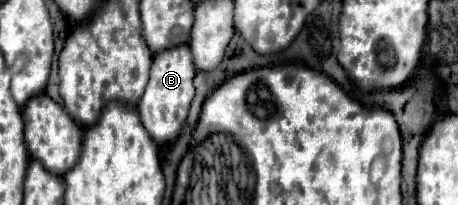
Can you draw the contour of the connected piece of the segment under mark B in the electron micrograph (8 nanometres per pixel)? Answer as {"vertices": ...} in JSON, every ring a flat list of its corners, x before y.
{"vertices":[[186,43,176,45,172,49,164,49,154,55,154,61,150,67,150,81,138,103,138,113,140,113,144,127,148,129,150,137,158,145,172,143,178,137,178,133,188,117,188,109,190,109,192,97,194,97,194,85,192,85,194,75,196,75,196,67,194,67,192,53]]}

